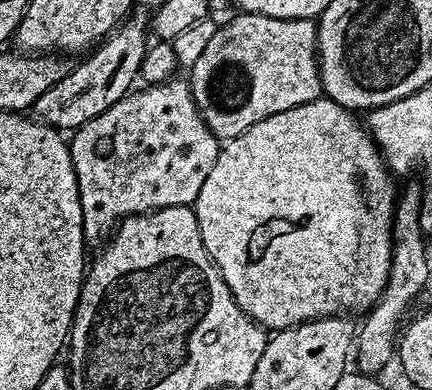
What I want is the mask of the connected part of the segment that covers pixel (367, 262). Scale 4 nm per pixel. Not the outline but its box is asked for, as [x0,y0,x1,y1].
[192,96,394,331]

